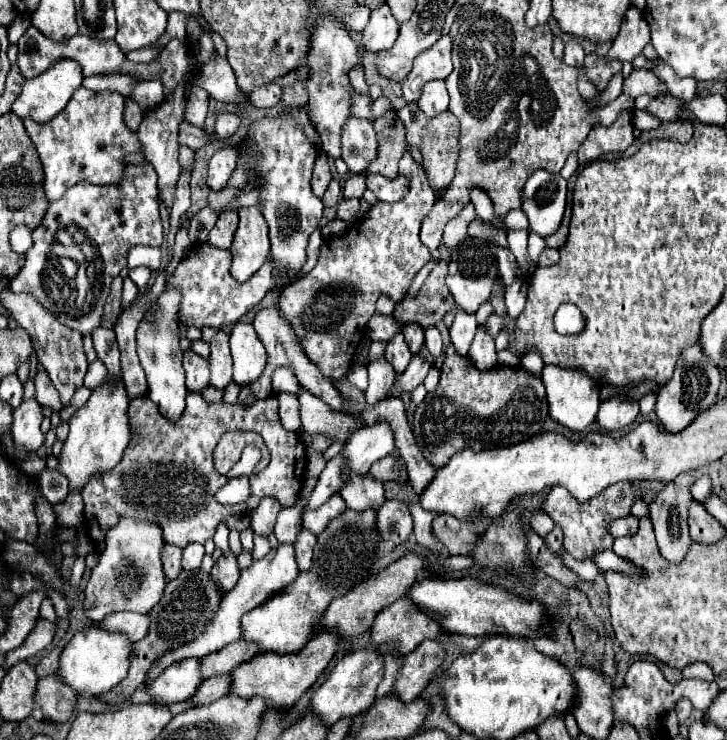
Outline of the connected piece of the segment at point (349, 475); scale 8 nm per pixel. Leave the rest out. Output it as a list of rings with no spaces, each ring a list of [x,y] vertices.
[[[345,471],[343,479],[343,491],[339,493],[349,509],[353,511],[365,511],[367,507],[379,509],[385,501],[383,483],[379,483],[371,473],[367,475],[355,475],[353,471]]]

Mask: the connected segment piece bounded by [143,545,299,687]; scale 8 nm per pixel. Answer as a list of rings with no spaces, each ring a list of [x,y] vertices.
[[[279,545],[277,549],[271,549],[263,559],[253,561],[251,567],[247,567],[245,571],[241,571],[237,587],[233,587],[229,593],[223,595],[223,599],[221,599],[215,615],[207,621],[207,627],[205,627],[203,635],[191,639],[191,643],[183,643],[183,647],[175,647],[175,651],[167,651],[167,655],[163,655],[163,659],[159,659],[159,663],[155,663],[155,667],[151,667],[151,671],[147,673],[147,679],[145,679],[143,685],[145,687],[151,685],[151,681],[155,677],[159,677],[175,661],[183,661],[187,657],[205,657],[209,653],[219,651],[227,643],[239,641],[241,639],[241,617],[245,613],[249,613],[251,609],[259,607],[261,603],[265,603],[269,597],[273,597],[275,593],[279,593],[283,587],[291,585],[295,581],[295,575],[299,575],[299,569],[297,569],[297,563],[295,563],[293,545]]]

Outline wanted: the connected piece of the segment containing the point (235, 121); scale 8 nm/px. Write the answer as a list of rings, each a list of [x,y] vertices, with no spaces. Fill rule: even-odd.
[[[223,112],[218,115],[214,131],[220,139],[224,139],[233,135],[241,122],[241,113]]]

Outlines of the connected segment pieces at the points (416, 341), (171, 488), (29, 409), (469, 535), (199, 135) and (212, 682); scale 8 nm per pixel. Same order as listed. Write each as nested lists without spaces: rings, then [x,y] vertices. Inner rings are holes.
[[[411,323],[411,325],[405,325],[405,327],[401,329],[401,333],[405,335],[405,341],[407,341],[407,345],[409,345],[409,351],[411,351],[413,355],[417,355],[419,349],[421,349],[421,345],[423,345],[423,333],[425,333],[425,329]]]
[[[189,393],[185,413],[177,423],[167,421],[149,397],[139,397],[130,401],[129,421],[132,438],[121,463],[93,477],[81,493],[85,503],[85,529],[99,551],[103,551],[105,533],[119,523],[121,517],[159,523],[165,543],[185,549],[189,543],[203,545],[211,539],[217,525],[225,523],[229,515],[249,515],[263,497],[277,499],[281,507],[293,507],[299,497],[307,461],[305,443],[295,431],[287,431],[279,423],[275,397],[257,399],[253,405],[229,405],[225,401],[209,403],[201,393]],[[227,431],[255,431],[263,437],[271,453],[271,463],[249,477],[249,501],[239,505],[223,505],[215,499],[215,491],[227,481],[225,475],[215,471],[213,449]]]
[[[35,399],[23,401],[15,411],[13,411],[13,423],[11,423],[11,437],[17,449],[39,449],[45,441],[45,435],[41,431],[41,405]]]
[[[437,515],[433,521],[433,533],[451,555],[469,555],[481,535],[475,531],[475,523],[459,523],[459,519],[451,515]]]
[[[181,123],[181,129],[179,129],[179,143],[181,145],[187,145],[189,149],[193,151],[199,151],[207,141],[211,141],[207,137],[207,133],[191,123]]]
[[[223,673],[223,675],[215,675],[209,677],[207,681],[203,681],[203,685],[199,687],[199,691],[195,693],[195,703],[197,705],[209,705],[213,701],[217,701],[219,697],[225,697],[231,689],[233,683],[233,675],[231,673]]]

